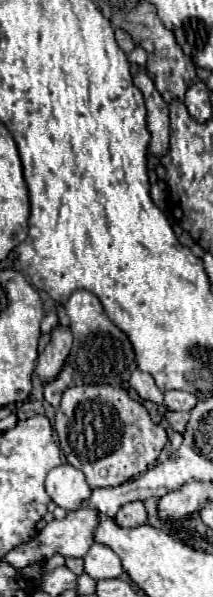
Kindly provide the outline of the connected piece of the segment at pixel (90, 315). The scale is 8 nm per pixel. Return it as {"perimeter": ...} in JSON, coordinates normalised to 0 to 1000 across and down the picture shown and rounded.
{"perimeter":[[[366,486],[329,496],[310,506],[310,523],[329,529],[329,549],[347,559],[338,586],[282,620],[282,626],[216,640],[207,647],[207,667],[272,683],[282,667],[300,653],[357,647],[357,643],[526,643],[526,647],[592,647],[610,637],[610,626],[638,620],[638,600],[620,576],[601,563],[545,549],[516,533],[498,529],[469,503],[404,486]]]}

